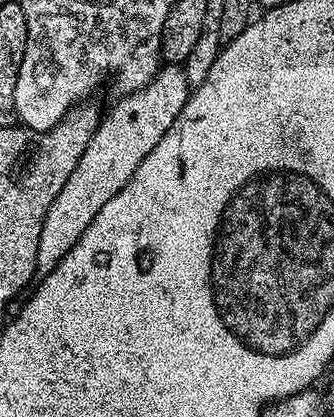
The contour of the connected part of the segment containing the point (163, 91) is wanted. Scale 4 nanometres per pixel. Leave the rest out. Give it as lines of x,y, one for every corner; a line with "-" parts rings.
164,63
161,64
156,78
150,84
137,89
135,93
121,96
121,101
113,107
109,114
106,113
103,116
90,143
86,143
86,151
82,151
82,159
78,159
78,167
74,167
74,171
70,171
70,179
66,179
66,187
62,187
62,191
58,191
54,203
50,203
50,211
46,211
46,219
42,223
42,235
38,239
36,255
36,267
41,274
46,275
49,270
56,268
57,263
64,259
70,247
79,244
82,231
86,231
86,227
90,225
94,215
98,215
98,211
102,211
102,207
106,207
106,203
110,203
110,199
114,199
114,195
118,195
118,191
122,191
122,187
126,187
130,175
134,175
134,171
138,171
138,163
142,163
142,159
146,159
146,155
150,155
150,151
154,151
154,147
158,147
158,139
162,139
162,135
166,135
166,131
170,131
174,119
178,119
182,107
188,101
189,92
190,86
183,68
176,63

